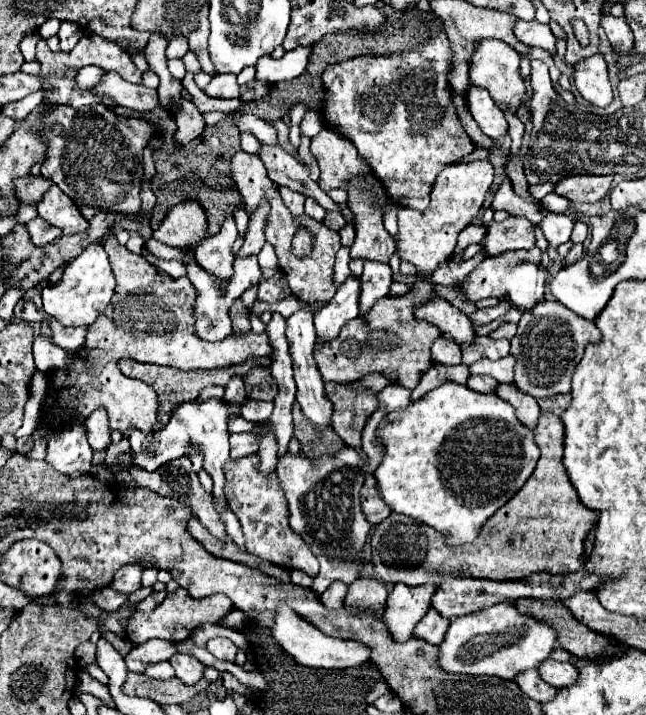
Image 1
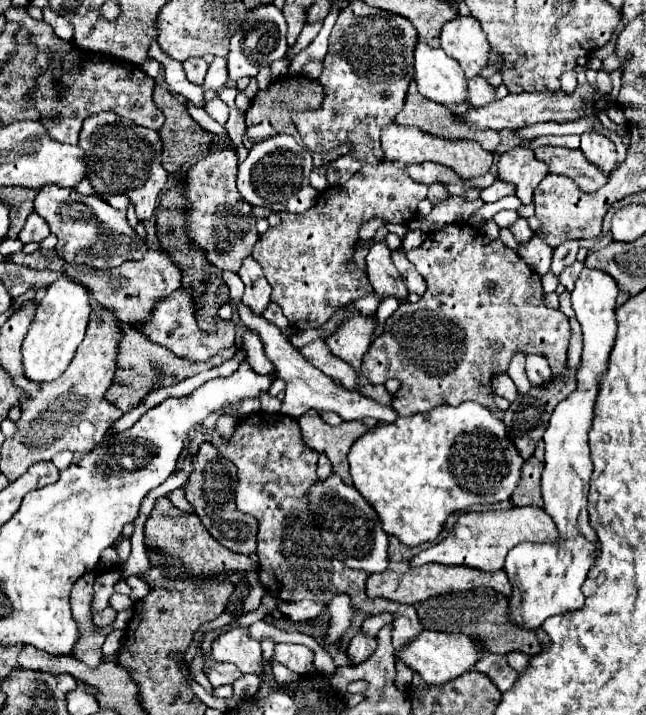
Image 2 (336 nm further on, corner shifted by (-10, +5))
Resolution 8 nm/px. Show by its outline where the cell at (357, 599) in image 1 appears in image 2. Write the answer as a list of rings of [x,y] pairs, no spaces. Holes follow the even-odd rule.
[[[357,632],[347,648],[349,658],[353,660],[353,664],[361,664],[363,660],[367,660],[377,648],[377,638],[375,636],[363,636],[363,632]]]

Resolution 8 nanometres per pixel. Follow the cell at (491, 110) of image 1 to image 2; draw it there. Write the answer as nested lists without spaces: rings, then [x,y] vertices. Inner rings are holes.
[[[419,42],[415,48],[415,82],[419,92],[439,104],[465,104],[467,78],[457,60],[451,60],[443,48],[429,48]]]

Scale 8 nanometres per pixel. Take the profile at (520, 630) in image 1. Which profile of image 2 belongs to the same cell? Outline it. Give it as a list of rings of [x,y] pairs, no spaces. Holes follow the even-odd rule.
[[[425,630],[421,636],[417,636],[407,648],[403,648],[397,654],[407,666],[411,666],[427,684],[447,684],[449,680],[459,678],[463,672],[473,670],[479,662],[479,656],[483,656],[483,648],[471,640],[471,636],[455,636],[455,632],[431,632]]]

